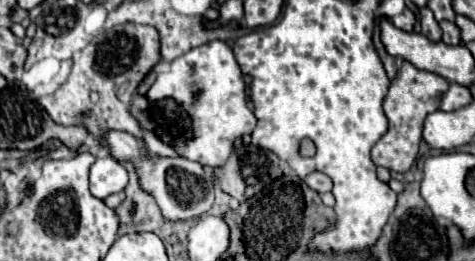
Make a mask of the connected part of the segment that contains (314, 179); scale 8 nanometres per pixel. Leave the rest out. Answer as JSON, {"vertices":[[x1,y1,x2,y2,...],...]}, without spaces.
{"vertices":[[315,172,315,174,309,174,307,178,305,178,305,182,309,184,309,188,313,188,313,190,317,190,319,194,323,194,323,192,329,192,331,190,331,178,329,176,325,176,323,172]]}

